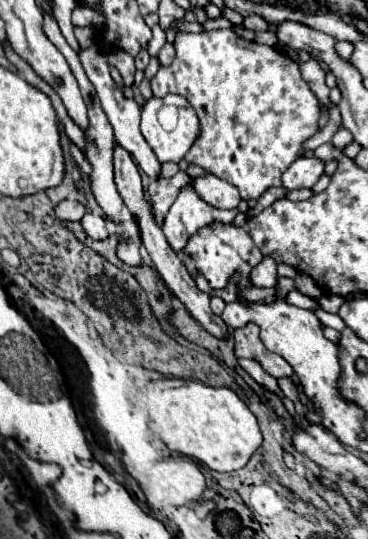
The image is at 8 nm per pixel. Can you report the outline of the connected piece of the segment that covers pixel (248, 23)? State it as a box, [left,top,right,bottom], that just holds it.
[243,16,269,32]

